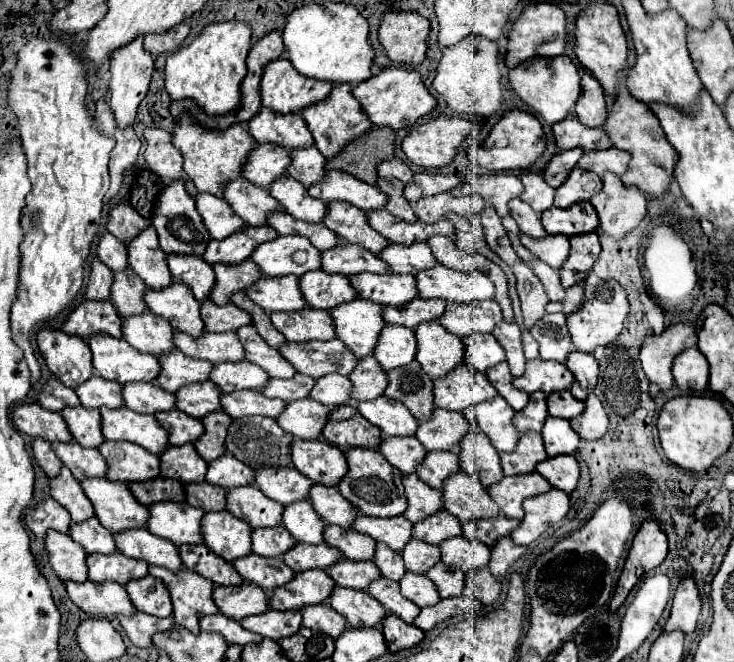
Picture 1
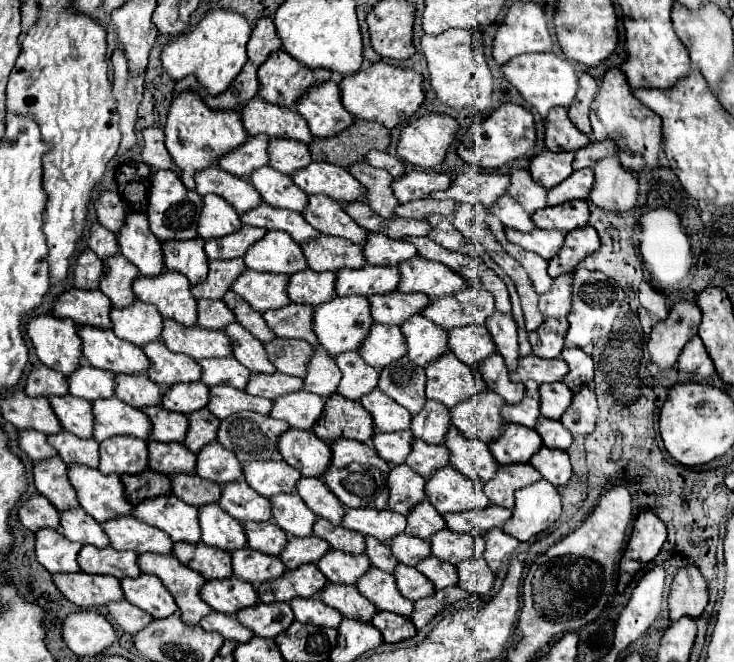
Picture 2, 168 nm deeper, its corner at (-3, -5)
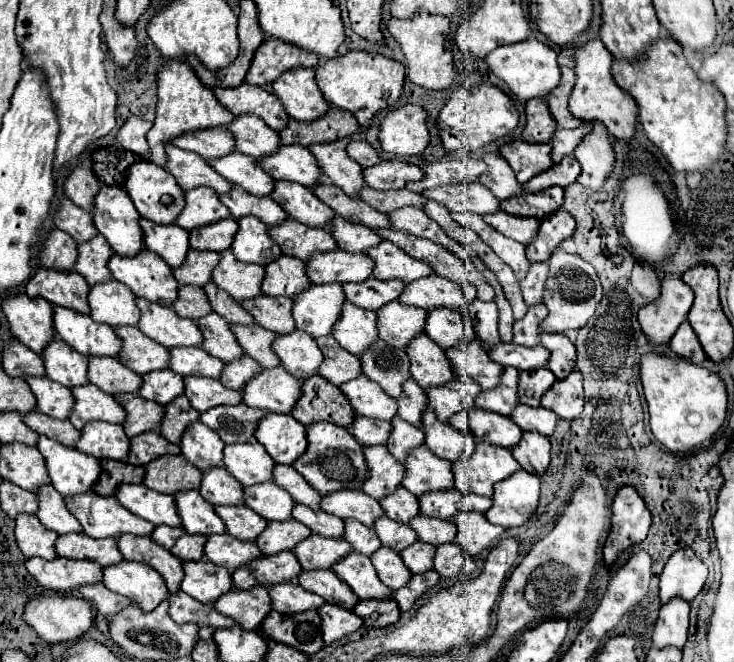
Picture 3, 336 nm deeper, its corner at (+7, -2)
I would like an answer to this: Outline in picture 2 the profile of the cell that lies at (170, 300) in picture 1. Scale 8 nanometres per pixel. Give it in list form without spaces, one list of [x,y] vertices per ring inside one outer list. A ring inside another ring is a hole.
[[[162,270],[158,276],[138,276],[132,284],[136,298],[154,304],[158,312],[184,326],[196,324],[196,300],[186,276],[174,270]]]

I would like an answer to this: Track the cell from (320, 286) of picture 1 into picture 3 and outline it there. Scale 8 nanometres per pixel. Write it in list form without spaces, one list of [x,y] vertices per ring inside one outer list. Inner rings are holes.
[[[282,255],[272,265],[266,265],[262,291],[264,295],[270,297],[280,297],[280,295],[296,297],[302,291],[306,291],[310,285],[312,283],[306,275],[306,263],[296,257]]]

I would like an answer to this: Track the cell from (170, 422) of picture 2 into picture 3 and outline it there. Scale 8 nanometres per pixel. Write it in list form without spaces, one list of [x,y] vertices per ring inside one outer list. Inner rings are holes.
[[[132,393],[128,395],[116,395],[116,401],[124,407],[126,411],[126,421],[124,421],[124,431],[132,439],[140,433],[160,429],[162,419],[164,419],[164,407],[158,405],[156,401],[148,401],[142,397],[136,397]]]

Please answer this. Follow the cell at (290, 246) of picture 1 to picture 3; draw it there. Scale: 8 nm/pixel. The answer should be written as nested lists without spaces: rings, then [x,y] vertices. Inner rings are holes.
[[[244,217],[238,221],[238,233],[232,243],[232,253],[238,261],[258,259],[248,261],[258,265],[268,265],[282,255],[280,247],[270,239],[268,227],[256,217]]]

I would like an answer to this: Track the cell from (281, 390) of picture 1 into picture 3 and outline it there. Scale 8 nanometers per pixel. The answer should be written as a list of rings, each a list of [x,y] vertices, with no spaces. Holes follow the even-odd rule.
[[[244,355],[242,359],[236,359],[236,361],[232,361],[232,363],[226,363],[220,381],[222,381],[222,385],[226,385],[228,389],[242,391],[244,385],[246,385],[252,377],[256,377],[260,371],[262,371],[262,365],[260,365],[258,361],[254,361],[252,357]]]

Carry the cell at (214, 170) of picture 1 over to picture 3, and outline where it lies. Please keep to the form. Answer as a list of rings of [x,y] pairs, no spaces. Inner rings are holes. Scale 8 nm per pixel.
[[[184,59],[180,61],[170,61],[164,63],[164,67],[158,73],[158,103],[156,103],[156,119],[152,129],[148,131],[148,145],[150,145],[150,161],[166,167],[166,153],[164,153],[164,145],[172,143],[176,137],[184,135],[184,133],[192,133],[192,131],[202,131],[202,129],[214,129],[214,127],[228,127],[232,123],[234,115],[228,113],[228,109],[224,109],[220,105],[220,101],[214,97],[214,93],[200,85],[198,77],[192,73],[192,69],[184,63]]]

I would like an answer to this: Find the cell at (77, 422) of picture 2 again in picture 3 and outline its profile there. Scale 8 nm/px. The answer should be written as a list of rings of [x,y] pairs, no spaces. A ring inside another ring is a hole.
[[[28,377],[28,385],[32,393],[36,395],[38,409],[54,419],[68,419],[74,409],[74,395],[68,387],[56,385],[56,381],[50,381],[48,377]]]

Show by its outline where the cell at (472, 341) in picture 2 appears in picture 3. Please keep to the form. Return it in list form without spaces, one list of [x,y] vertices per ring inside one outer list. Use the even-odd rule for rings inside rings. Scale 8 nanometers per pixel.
[[[436,309],[428,313],[424,331],[444,351],[450,347],[458,347],[464,341],[476,339],[472,325],[466,323],[462,313],[450,311],[450,309]]]

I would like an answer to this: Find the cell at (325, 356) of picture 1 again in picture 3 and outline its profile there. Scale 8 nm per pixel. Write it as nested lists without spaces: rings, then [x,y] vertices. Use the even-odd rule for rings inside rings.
[[[232,325],[232,331],[238,339],[238,343],[244,347],[244,351],[256,359],[262,367],[274,369],[280,365],[280,357],[272,349],[272,341],[276,339],[276,333],[260,327],[260,325]]]

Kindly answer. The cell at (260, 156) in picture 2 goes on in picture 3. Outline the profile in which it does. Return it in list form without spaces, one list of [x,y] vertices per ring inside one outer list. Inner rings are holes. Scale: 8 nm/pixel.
[[[204,129],[204,133],[186,133],[172,143],[180,149],[198,153],[206,161],[220,159],[236,151],[236,137],[228,129]]]

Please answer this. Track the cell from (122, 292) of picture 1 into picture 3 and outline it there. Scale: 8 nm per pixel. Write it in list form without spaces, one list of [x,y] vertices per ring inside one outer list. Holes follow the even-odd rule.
[[[96,237],[92,241],[86,241],[84,245],[78,245],[78,263],[76,273],[80,273],[88,285],[106,283],[112,279],[112,273],[108,271],[108,261],[114,255],[112,247],[104,237]]]

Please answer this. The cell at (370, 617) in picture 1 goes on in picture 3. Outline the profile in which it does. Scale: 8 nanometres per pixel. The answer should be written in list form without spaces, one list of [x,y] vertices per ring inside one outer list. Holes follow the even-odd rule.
[[[302,571],[302,575],[298,577],[298,583],[310,591],[316,593],[320,597],[324,597],[326,603],[332,605],[340,605],[348,611],[352,611],[356,607],[356,603],[360,601],[352,589],[348,589],[348,585],[344,585],[344,581],[338,579],[338,575],[334,571]]]

